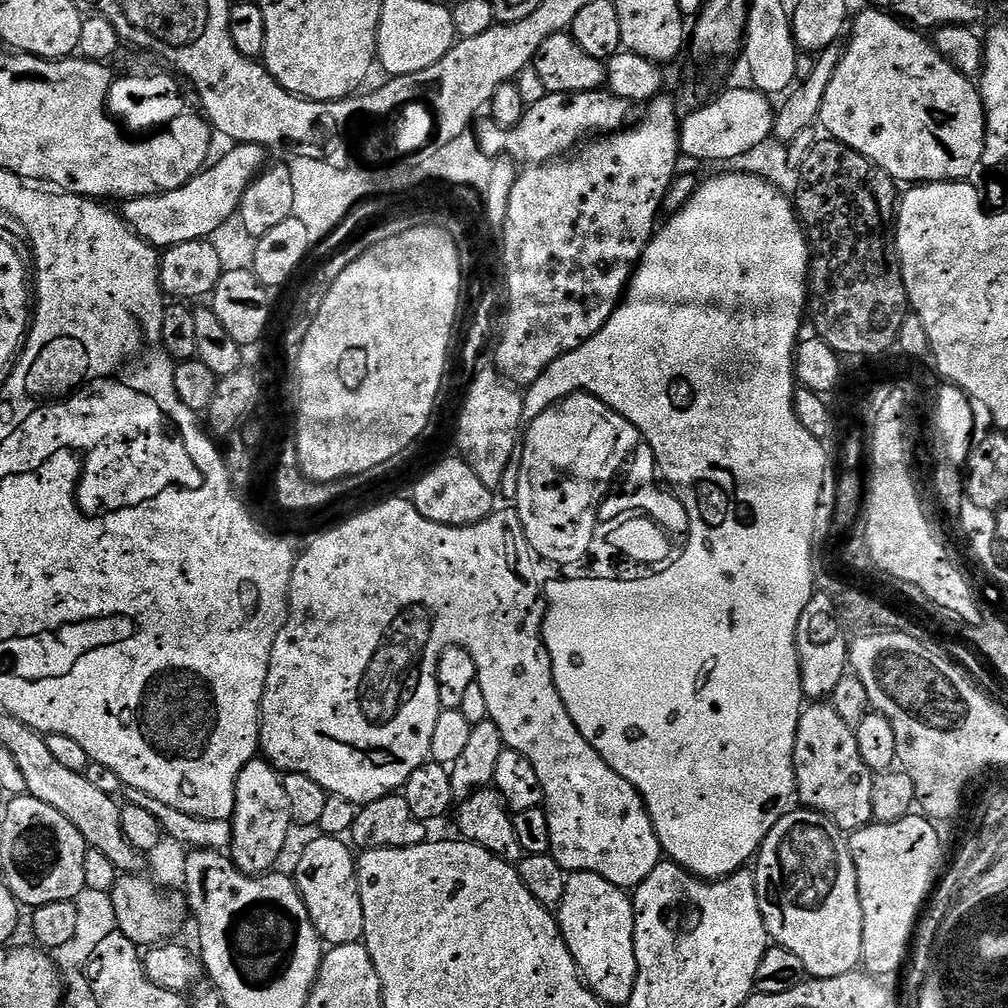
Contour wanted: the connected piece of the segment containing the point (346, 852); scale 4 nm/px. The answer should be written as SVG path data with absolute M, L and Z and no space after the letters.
M323 834L317 837L317 840L312 840L305 846L304 853L296 864L296 889L302 894L302 902L306 902L306 910L325 945L335 946L363 941L364 919L360 882L356 879L357 857L343 839Z

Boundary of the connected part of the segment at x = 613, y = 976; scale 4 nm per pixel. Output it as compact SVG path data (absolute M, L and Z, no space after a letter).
M593 872L571 873L558 909L558 923L588 988L605 1006L627 1005L636 981L632 896Z

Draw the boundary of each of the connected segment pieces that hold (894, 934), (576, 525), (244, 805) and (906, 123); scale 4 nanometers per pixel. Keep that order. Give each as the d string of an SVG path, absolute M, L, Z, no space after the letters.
M913 814L889 824L873 822L851 833L848 849L854 858L858 894L862 902L862 968L872 976L889 978L896 971L899 973L909 959L917 919L933 891L934 877L941 867L940 836L935 827L937 825L929 817Z
M586 392L567 396L530 421L518 448L520 469L514 507L520 516L528 544L541 561L549 560L549 565L563 566L578 562L578 558L589 549L585 527L588 525L591 499L613 487L612 475L615 474L616 467L631 457L641 440L640 431L629 420Z
M257 758L242 766L242 774L238 774L236 783L231 822L230 859L237 870L247 876L262 876L273 871L288 844L288 831L293 831L294 825L290 798L286 798L284 789L284 776L267 760Z
M867 10L860 17L853 19L850 24L850 35L847 37L848 48L843 49L838 66L834 70L834 78L830 78L830 86L826 86L826 98L822 98L822 110L820 111L819 123L824 124L824 128L829 137L870 158L874 164L882 170L886 170L892 175L892 179L897 182L903 182L908 186L919 186L922 184L939 184L941 182L964 182L969 179L968 176L977 167L978 169L984 162L984 147L988 137L988 115L984 112L984 100L980 96L980 89L969 77L963 76L956 67L942 54L938 54L935 43L928 40L923 31L909 26L905 21L883 11Z

